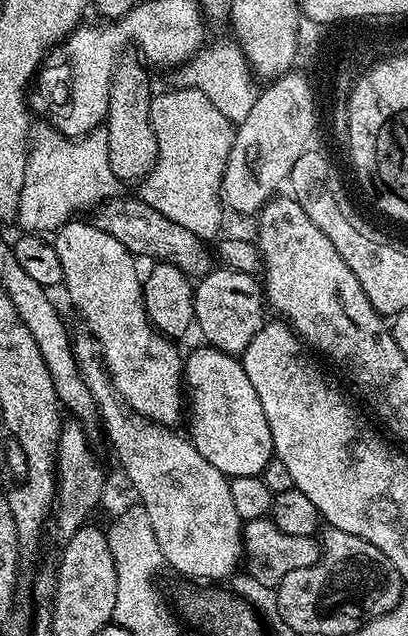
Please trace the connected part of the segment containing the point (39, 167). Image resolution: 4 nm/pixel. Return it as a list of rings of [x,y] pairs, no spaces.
[[[45,128],[33,135],[32,145],[29,147],[27,156],[26,156],[26,175],[24,176],[24,188],[20,192],[20,204],[18,205],[18,217],[16,219],[17,225],[22,225],[21,228],[26,232],[46,232],[42,230],[47,230],[47,232],[53,232],[58,229],[59,226],[65,224],[65,222],[71,221],[75,216],[81,215],[78,214],[81,210],[87,210],[87,212],[93,211],[95,208],[102,205],[107,198],[117,198],[119,197],[120,190],[120,181],[113,174],[112,168],[109,166],[108,158],[108,140],[106,139],[105,129],[99,128],[97,130],[91,130],[90,133],[82,135],[80,138],[66,138],[61,134],[59,130],[53,128]]]

